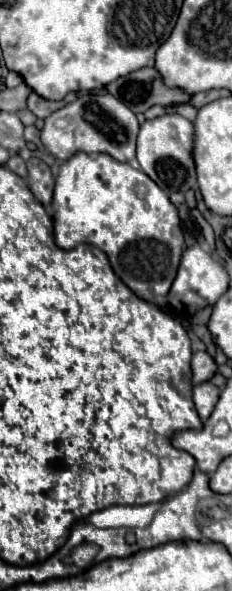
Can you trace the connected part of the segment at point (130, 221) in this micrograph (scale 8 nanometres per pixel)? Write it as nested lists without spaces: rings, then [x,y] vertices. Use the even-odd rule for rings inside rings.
[[[77,152],[67,162],[61,164],[59,176],[53,189],[53,228],[55,242],[63,250],[71,250],[79,244],[93,244],[101,248],[115,274],[139,296],[153,300],[155,296],[165,296],[173,278],[177,274],[179,258],[183,252],[183,232],[179,224],[177,208],[171,204],[169,196],[143,172],[135,170],[125,162],[113,160],[109,154],[97,154],[95,158],[85,152]],[[139,190],[145,190],[141,196]]]

